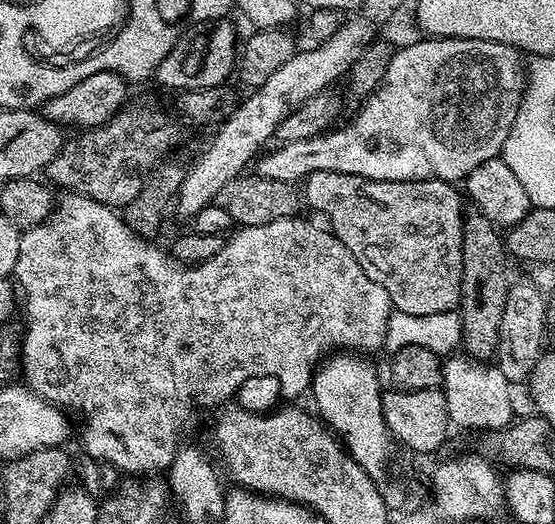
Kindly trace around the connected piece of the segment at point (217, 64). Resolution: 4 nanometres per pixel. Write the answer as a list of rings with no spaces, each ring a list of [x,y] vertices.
[[[229,18],[204,19],[191,22],[186,32],[174,40],[172,49],[164,61],[160,61],[156,80],[162,87],[171,87],[174,93],[182,91],[206,90],[227,82],[226,79],[236,71],[236,60],[240,54],[240,35],[230,24]]]

